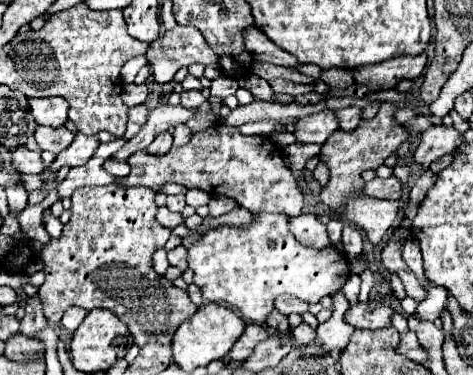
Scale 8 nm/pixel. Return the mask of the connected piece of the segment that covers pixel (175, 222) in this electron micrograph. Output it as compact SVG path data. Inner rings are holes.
M160 207L156 219L158 219L160 225L164 225L168 229L174 229L174 227L178 227L178 225L184 223L184 215L182 213L172 213L168 207Z

